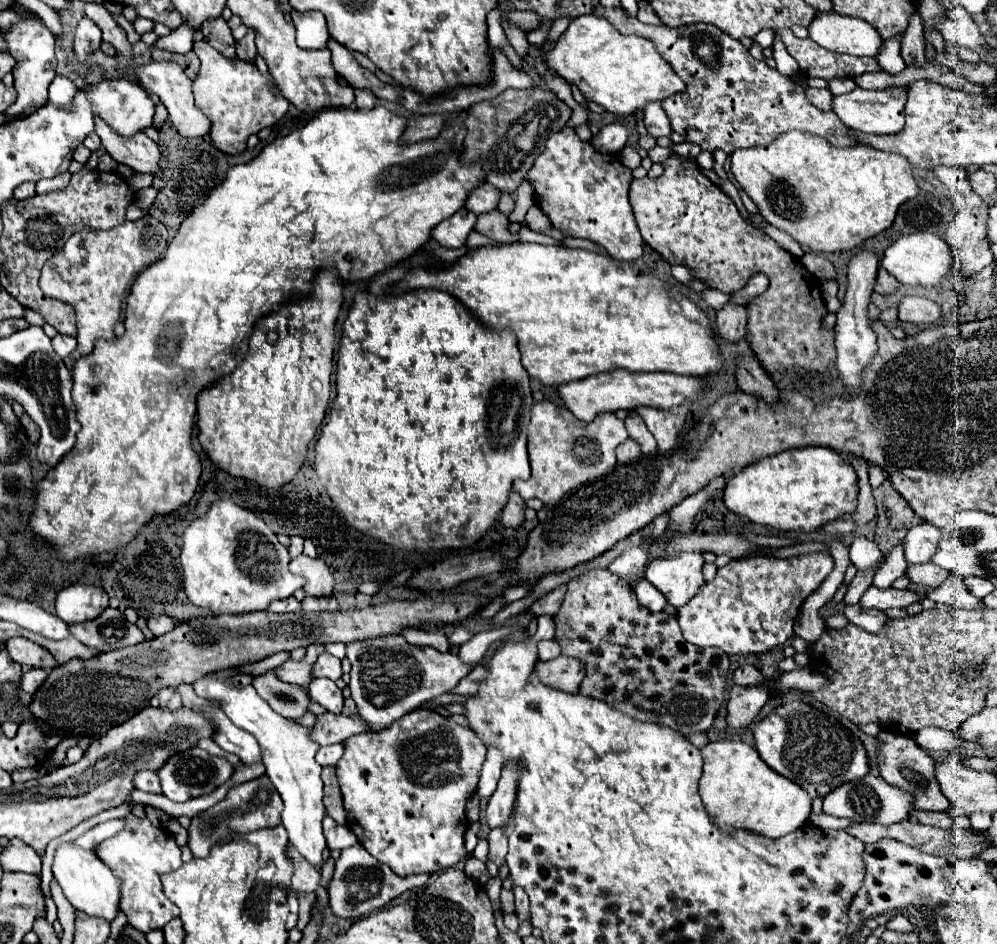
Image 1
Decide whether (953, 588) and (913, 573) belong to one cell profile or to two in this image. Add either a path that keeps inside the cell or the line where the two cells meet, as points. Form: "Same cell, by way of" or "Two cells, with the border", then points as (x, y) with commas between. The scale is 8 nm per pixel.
Two cells, with the border (927, 590), (942, 587), (942, 585), (952, 575)

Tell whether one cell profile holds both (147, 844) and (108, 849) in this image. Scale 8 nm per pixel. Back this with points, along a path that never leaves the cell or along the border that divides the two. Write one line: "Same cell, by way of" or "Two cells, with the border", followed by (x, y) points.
Same cell, by way of (128, 849)

